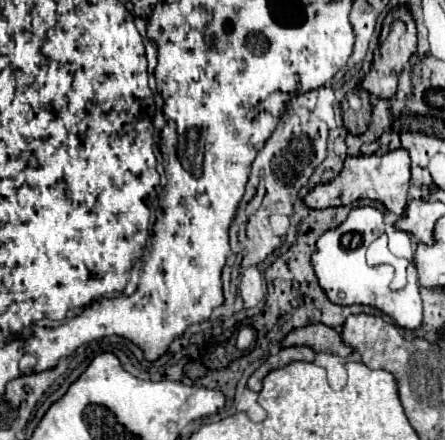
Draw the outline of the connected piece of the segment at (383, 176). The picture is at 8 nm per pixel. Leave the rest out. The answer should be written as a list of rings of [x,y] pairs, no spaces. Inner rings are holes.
[[[398,148],[384,156],[356,156],[346,158],[342,172],[328,184],[318,184],[306,198],[304,204],[308,208],[330,208],[330,206],[350,206],[352,202],[364,200],[378,200],[386,206],[386,210],[402,216],[406,210],[406,196],[408,196],[408,182],[410,182],[410,158],[408,152]]]

